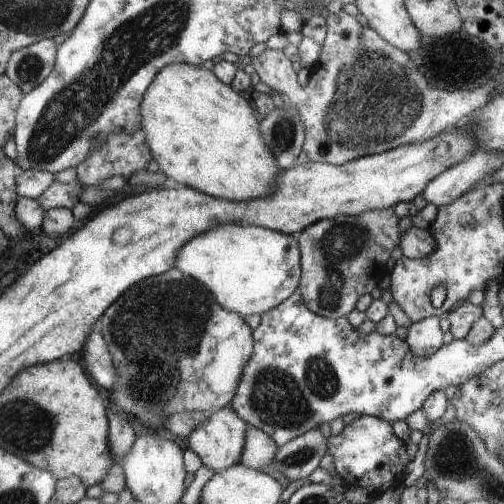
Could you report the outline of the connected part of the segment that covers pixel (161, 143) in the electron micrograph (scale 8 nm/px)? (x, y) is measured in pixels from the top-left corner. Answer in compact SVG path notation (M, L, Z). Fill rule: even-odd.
M190 64L166 66L154 78L153 84L149 86L149 90L142 101L141 112L143 115L141 129L147 135L149 148L153 152L153 159L160 165L159 170L162 170L169 178L170 184L188 186L194 188L194 190L202 190L207 195L214 196L214 198L226 199L228 202L250 202L258 200L258 198L270 198L270 194L276 194L278 192L278 181L281 180L284 168L278 163L277 156L274 155L269 144L265 142L264 136L261 132L258 132L258 120L254 116L254 108L248 104L248 100L244 96L238 94L238 90L235 87L231 84L223 83L210 70L202 70L202 68L196 68L196 66L190 66Z

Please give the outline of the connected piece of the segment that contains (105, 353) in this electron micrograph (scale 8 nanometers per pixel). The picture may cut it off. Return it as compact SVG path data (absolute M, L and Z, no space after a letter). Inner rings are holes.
M100 332L89 333L83 357L90 378L94 378L102 388L114 390L118 383L118 373L116 365L112 362L108 345Z

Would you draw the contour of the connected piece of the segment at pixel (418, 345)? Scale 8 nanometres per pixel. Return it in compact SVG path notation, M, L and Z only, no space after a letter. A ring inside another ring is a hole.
M431 316L412 323L409 327L405 341L409 343L418 358L428 358L444 346L442 339L444 332L440 328L440 320L437 316Z

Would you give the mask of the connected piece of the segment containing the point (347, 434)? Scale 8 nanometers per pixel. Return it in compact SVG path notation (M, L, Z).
M370 415L356 418L338 435L332 435L327 450L335 463L336 474L348 482L348 486L372 488L372 492L384 492L386 488L400 484L406 464L410 462L404 444L392 432L391 423Z

